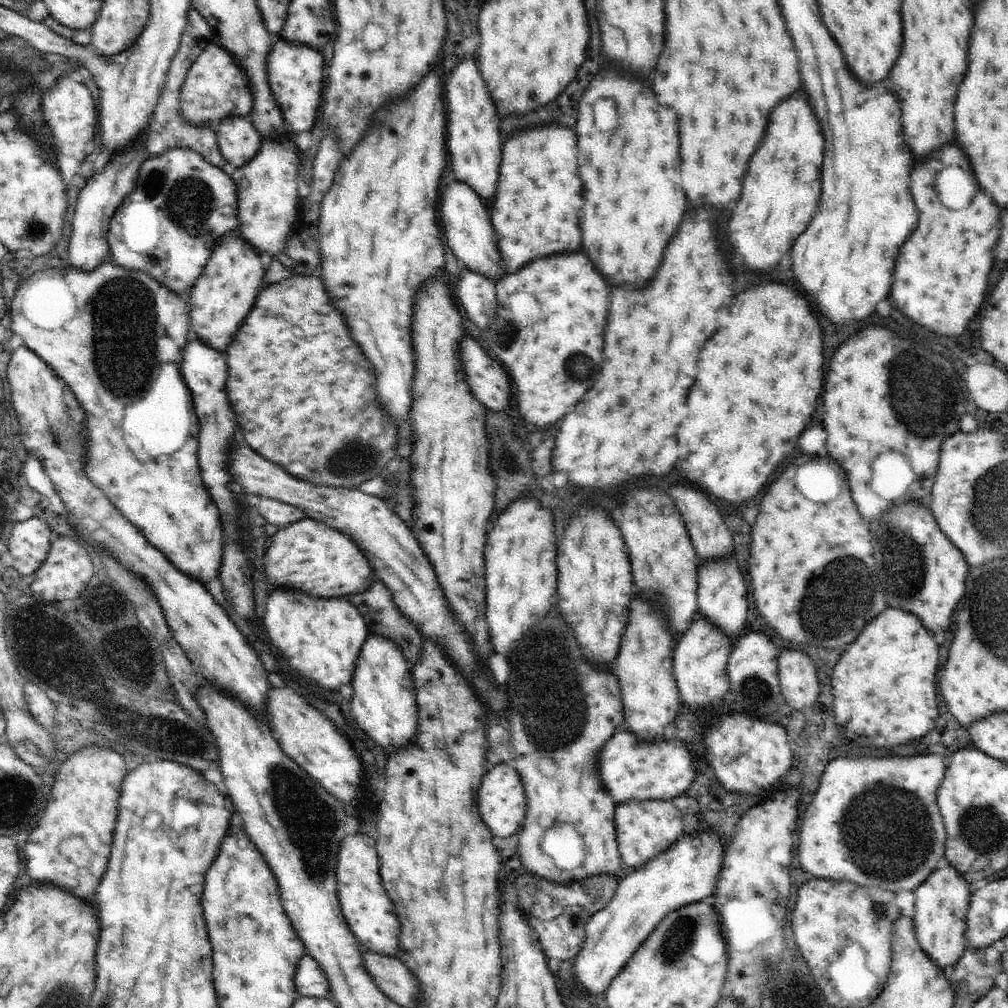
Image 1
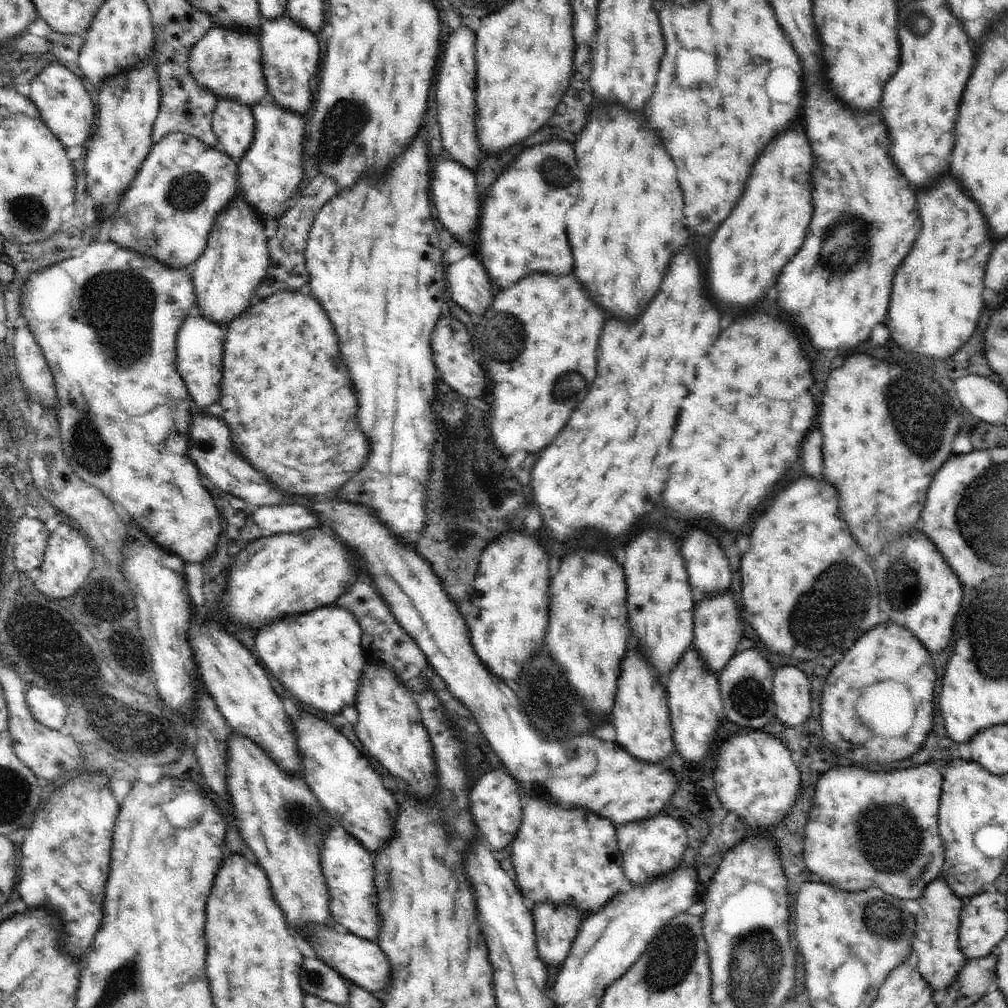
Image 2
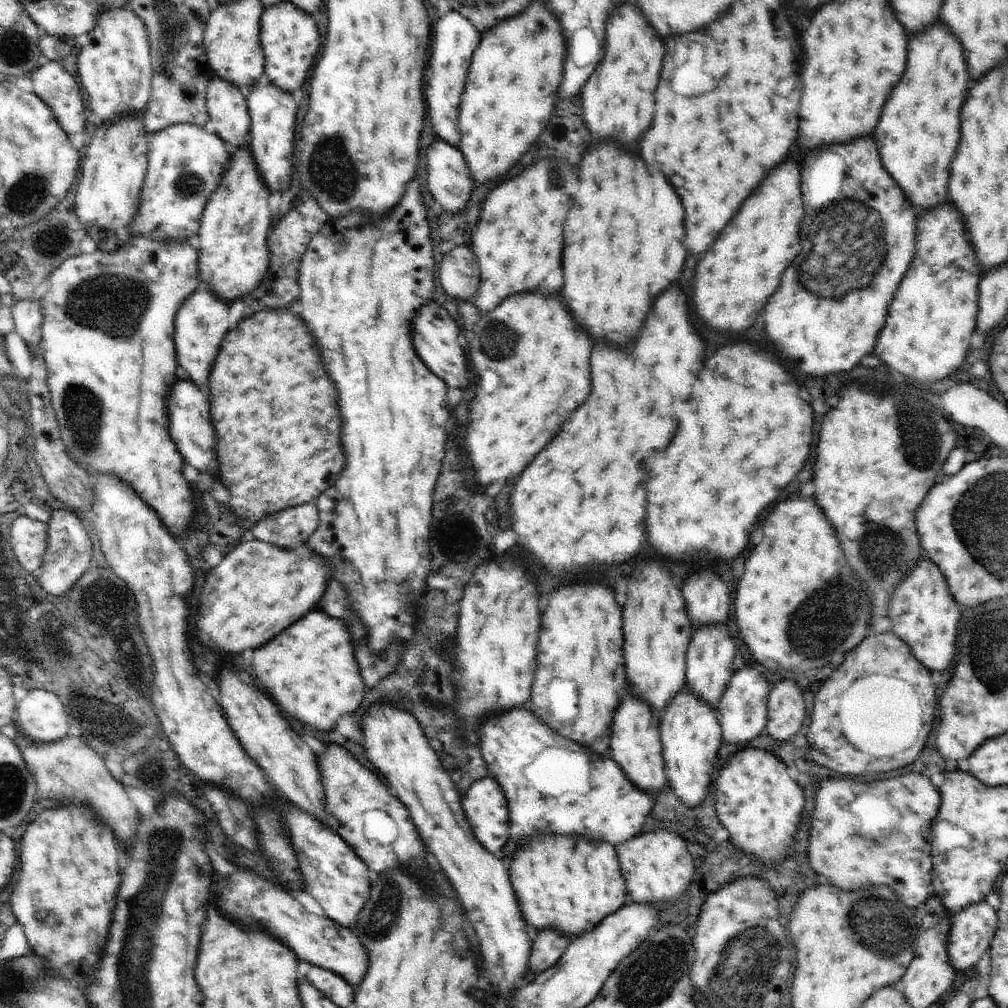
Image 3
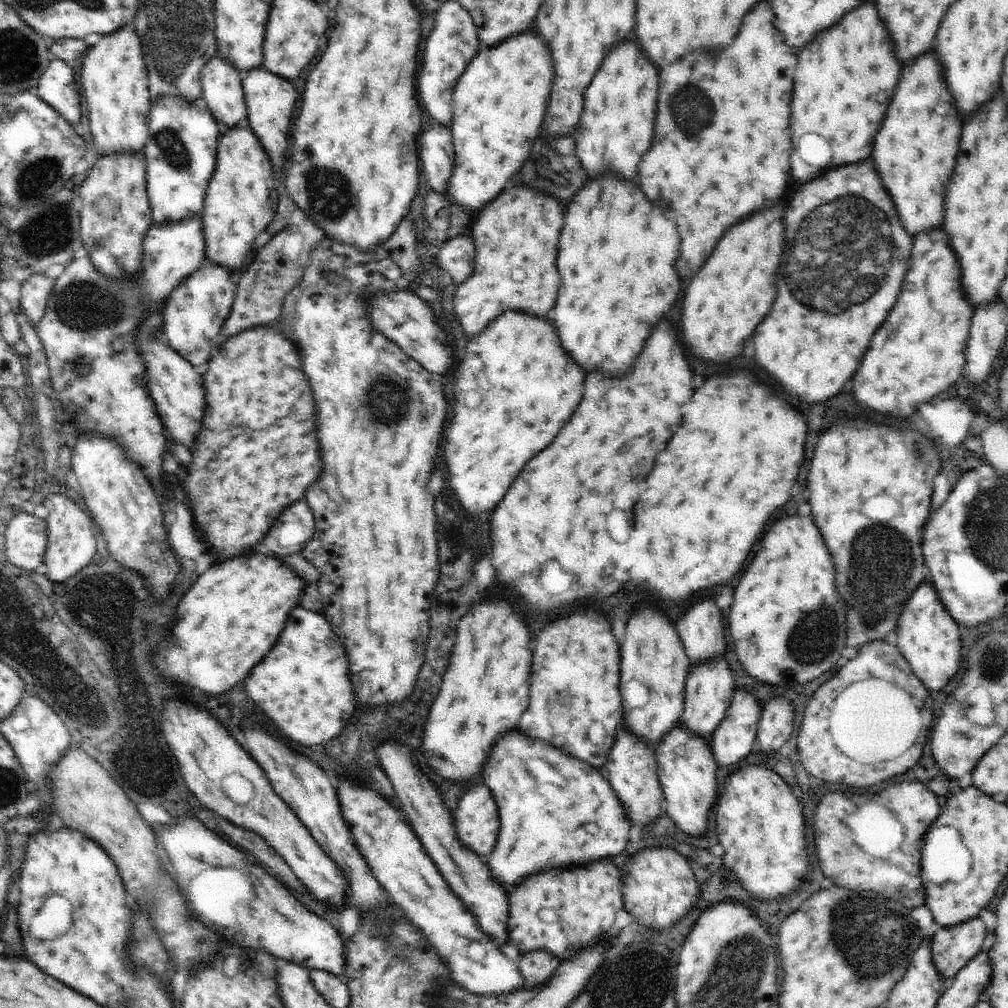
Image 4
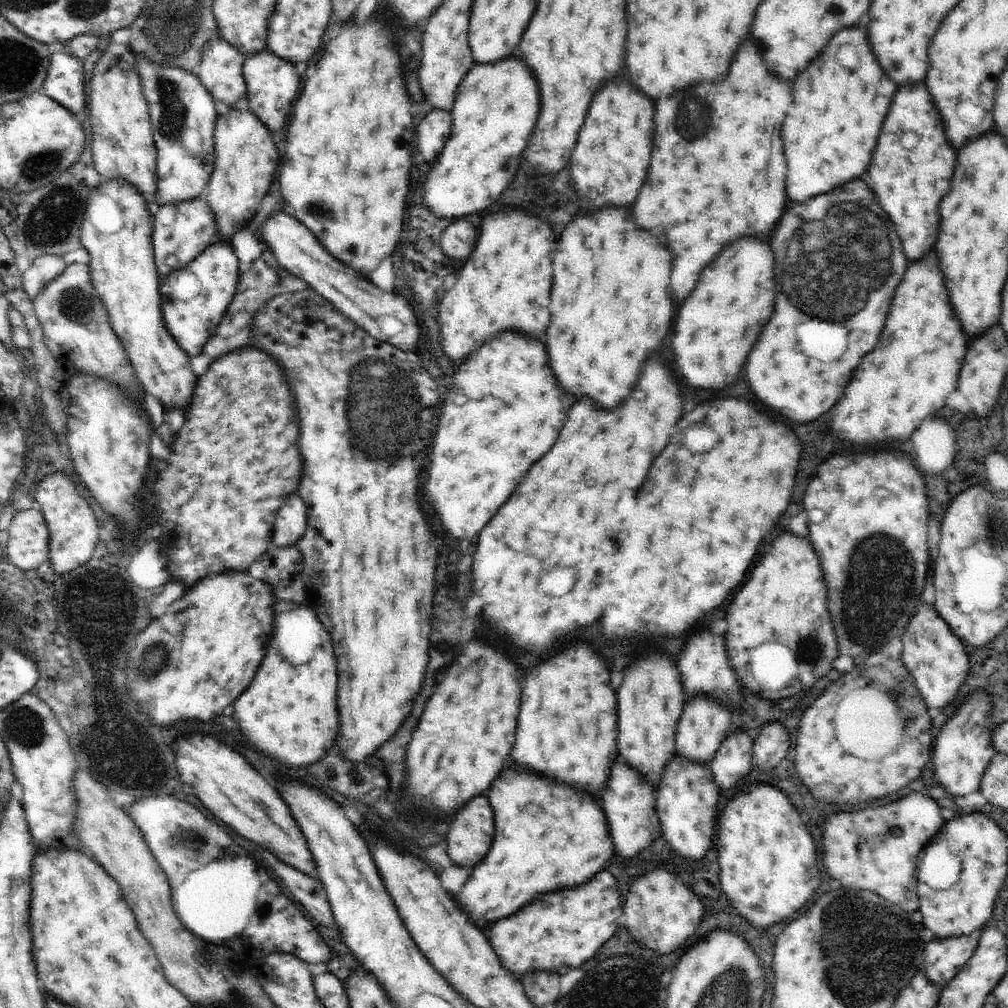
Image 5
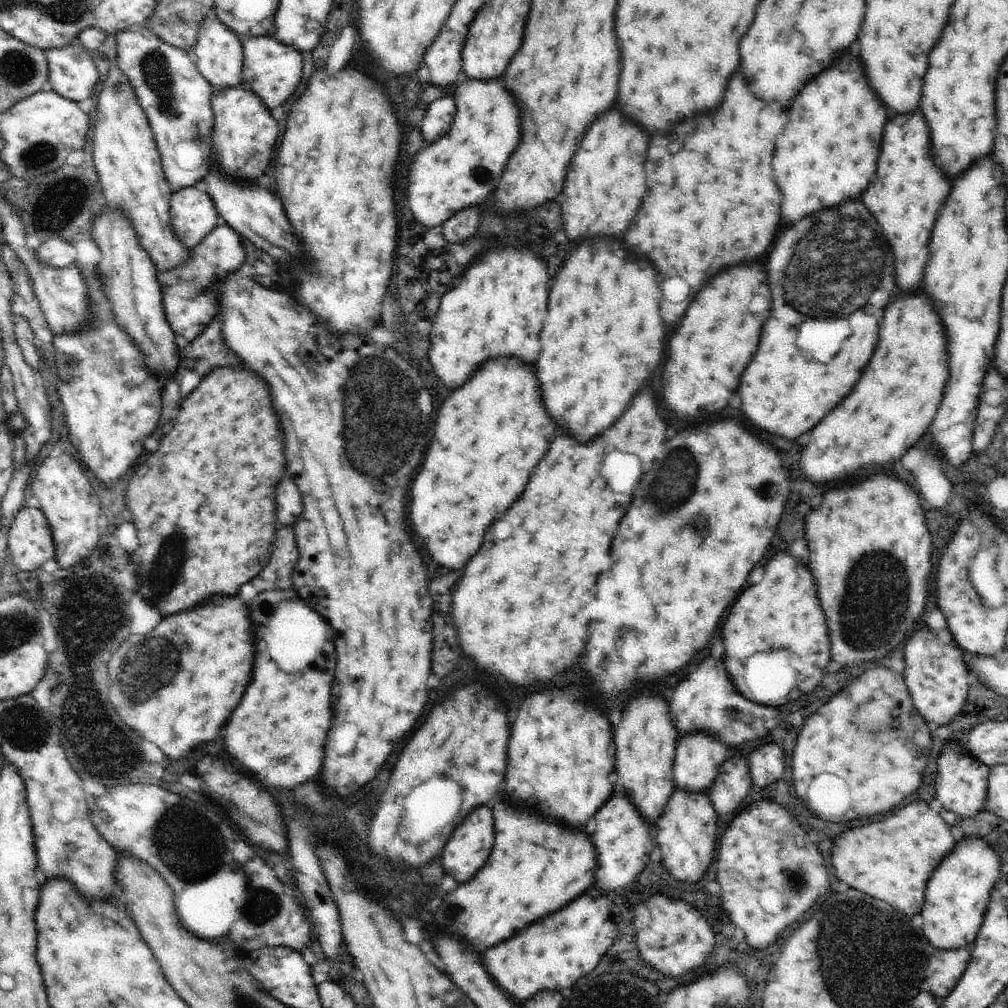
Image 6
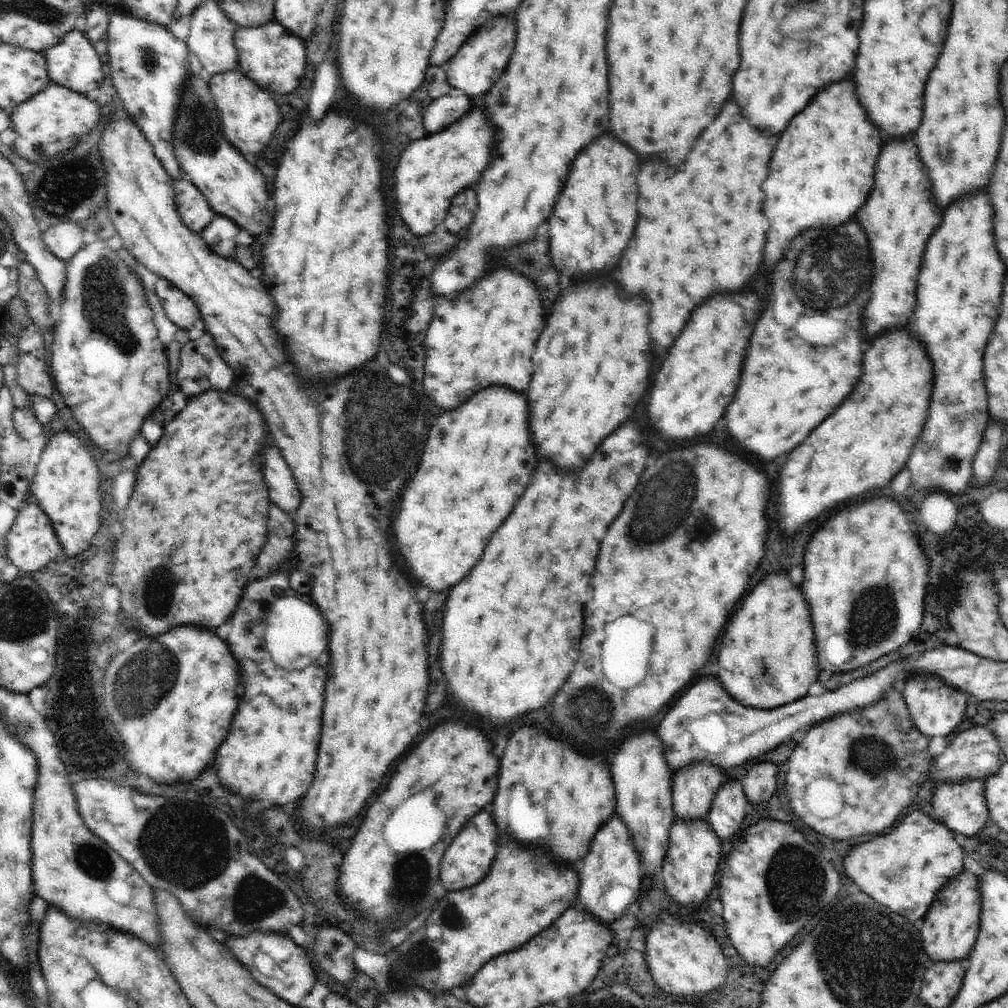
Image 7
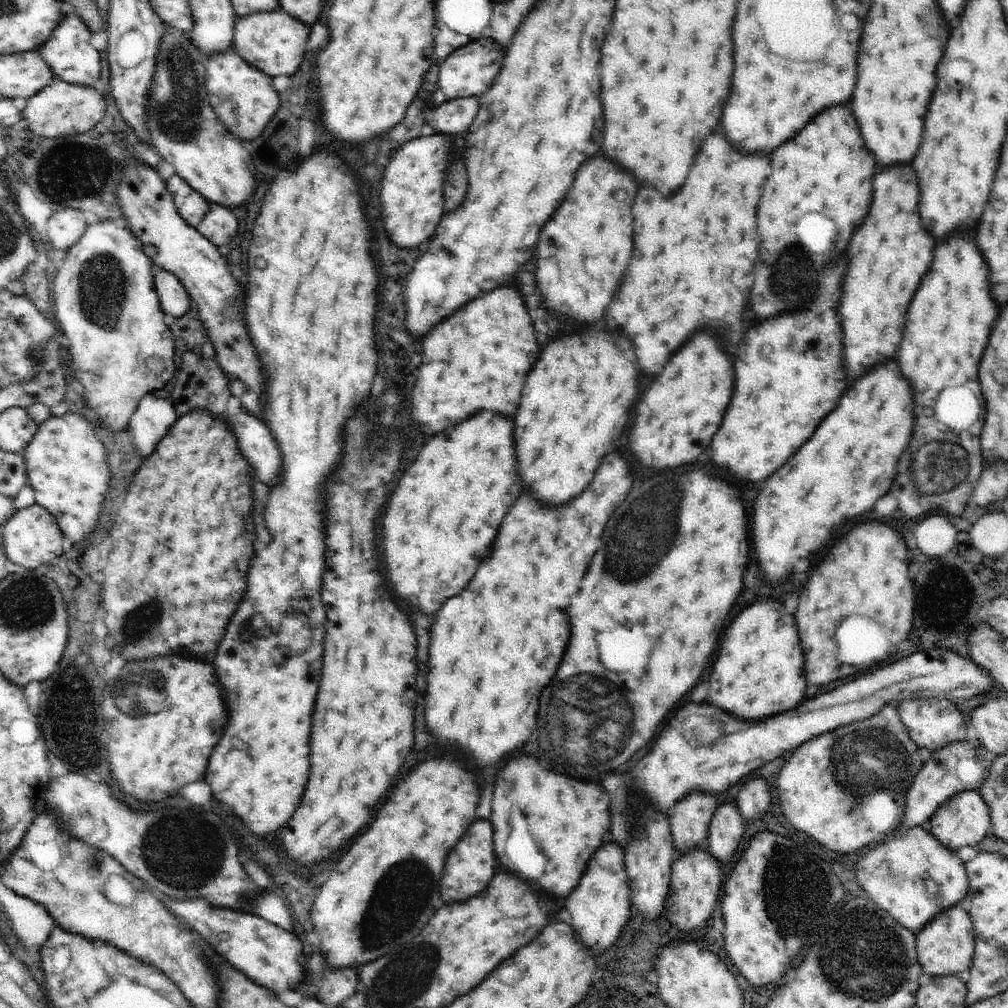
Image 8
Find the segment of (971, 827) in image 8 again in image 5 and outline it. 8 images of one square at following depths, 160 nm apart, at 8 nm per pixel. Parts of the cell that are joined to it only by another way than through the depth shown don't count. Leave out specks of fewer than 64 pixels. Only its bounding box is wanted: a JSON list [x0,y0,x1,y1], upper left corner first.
[932,690,997,797]

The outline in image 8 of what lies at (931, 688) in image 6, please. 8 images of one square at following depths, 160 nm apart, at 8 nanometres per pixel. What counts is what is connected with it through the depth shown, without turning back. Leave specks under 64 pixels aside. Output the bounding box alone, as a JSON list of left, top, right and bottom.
[898,699,967,753]

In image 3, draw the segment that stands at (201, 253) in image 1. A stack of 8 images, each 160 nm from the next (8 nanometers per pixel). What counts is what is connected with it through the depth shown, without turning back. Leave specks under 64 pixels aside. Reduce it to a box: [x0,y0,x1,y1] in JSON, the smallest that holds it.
[130,123,231,243]

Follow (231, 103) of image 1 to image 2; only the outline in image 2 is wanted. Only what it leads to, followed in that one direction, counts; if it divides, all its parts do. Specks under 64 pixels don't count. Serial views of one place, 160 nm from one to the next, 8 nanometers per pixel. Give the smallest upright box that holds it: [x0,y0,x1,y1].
[189,27,269,108]

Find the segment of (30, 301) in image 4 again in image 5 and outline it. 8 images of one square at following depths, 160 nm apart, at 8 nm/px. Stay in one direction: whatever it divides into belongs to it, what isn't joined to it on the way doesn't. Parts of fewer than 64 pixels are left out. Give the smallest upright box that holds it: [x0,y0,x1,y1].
[22,254,67,301]

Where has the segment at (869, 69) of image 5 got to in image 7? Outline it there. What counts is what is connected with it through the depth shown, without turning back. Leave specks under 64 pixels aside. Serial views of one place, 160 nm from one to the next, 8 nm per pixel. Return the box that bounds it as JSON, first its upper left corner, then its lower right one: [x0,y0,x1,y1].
[764,78,882,268]

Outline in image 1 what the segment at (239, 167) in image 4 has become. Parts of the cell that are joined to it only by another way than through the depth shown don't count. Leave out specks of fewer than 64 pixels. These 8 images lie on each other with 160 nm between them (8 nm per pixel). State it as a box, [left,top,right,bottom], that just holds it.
[187,234,264,352]

